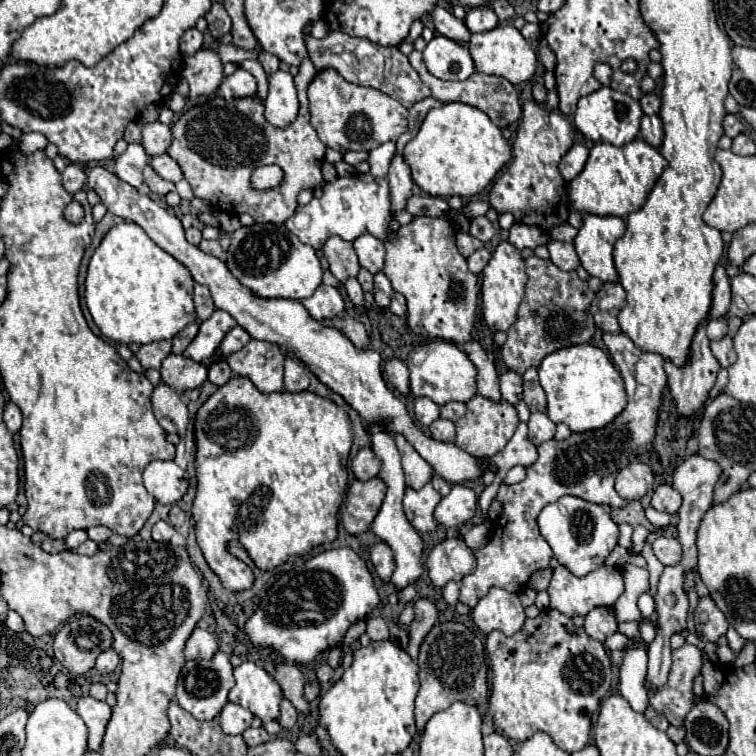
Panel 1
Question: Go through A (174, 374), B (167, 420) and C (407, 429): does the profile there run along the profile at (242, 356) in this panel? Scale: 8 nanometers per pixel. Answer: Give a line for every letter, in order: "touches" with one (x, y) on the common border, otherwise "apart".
A: apart
B: apart
C: touches (271, 343)

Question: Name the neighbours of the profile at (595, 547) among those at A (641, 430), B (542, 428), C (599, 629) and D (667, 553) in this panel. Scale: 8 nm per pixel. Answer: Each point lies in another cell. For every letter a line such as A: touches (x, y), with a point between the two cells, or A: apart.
A: touches (555, 501)
B: apart
C: apart
D: apart

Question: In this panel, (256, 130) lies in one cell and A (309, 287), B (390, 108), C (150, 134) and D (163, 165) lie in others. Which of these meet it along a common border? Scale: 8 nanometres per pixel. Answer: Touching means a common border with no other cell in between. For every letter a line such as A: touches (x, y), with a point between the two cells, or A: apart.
A: touches (270, 222)
B: touches (309, 112)
C: touches (172, 138)
D: touches (177, 164)

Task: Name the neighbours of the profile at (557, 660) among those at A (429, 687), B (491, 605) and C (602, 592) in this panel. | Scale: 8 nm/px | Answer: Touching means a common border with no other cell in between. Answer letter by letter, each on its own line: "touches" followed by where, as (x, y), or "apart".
A: touches (486, 675)
B: touches (504, 633)
C: touches (560, 611)

